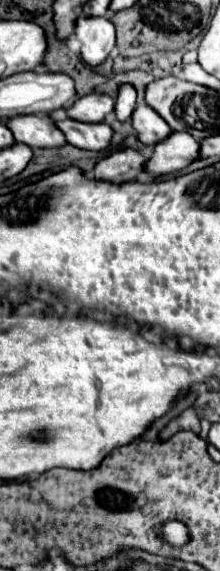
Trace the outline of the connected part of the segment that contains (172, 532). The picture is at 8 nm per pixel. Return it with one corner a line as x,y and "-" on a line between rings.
165,521
165,525
157,525
157,535
173,547
189,543
189,529
183,521

